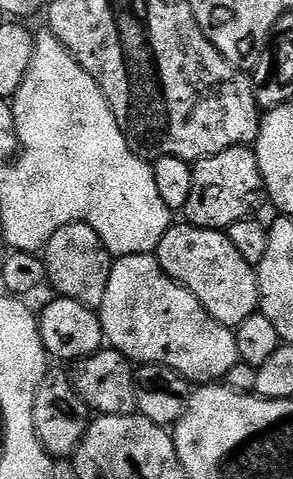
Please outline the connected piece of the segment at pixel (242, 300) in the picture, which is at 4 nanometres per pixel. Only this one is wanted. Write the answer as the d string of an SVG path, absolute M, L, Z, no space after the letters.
M186 221L176 222L161 237L157 248L159 266L163 272L179 283L217 321L236 328L245 317L259 311L259 276L256 268L241 253L223 231L210 231L208 227L192 227Z

